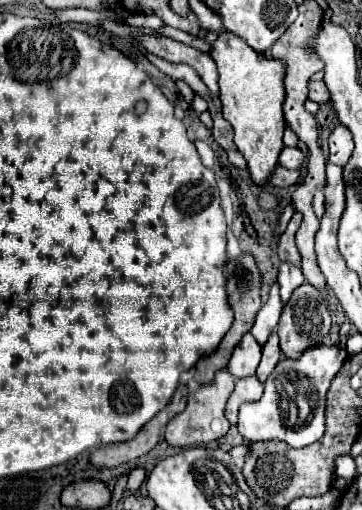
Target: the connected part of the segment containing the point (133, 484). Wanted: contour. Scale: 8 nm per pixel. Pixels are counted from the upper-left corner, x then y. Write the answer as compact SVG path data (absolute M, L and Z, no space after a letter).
M134 468L134 470L130 470L130 474L128 474L128 490L138 490L140 484L144 482L144 478L146 478L144 468Z

